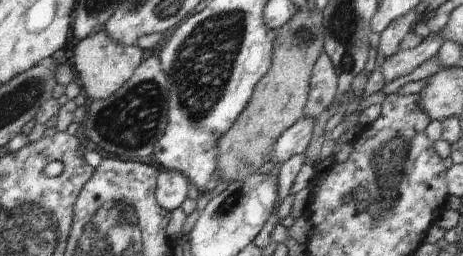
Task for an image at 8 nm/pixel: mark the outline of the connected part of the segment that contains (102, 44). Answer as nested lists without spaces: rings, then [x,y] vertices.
[[[102,29],[96,35],[78,41],[73,48],[74,63],[78,71],[80,86],[89,100],[105,100],[115,94],[131,77],[142,63],[142,49],[138,46],[123,46],[110,39]]]

